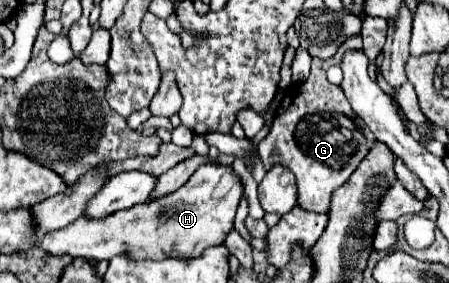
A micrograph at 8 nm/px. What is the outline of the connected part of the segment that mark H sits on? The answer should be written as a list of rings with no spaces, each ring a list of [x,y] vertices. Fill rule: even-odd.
[[[204,163],[194,171],[186,185],[176,189],[174,193],[158,199],[148,199],[140,205],[116,211],[102,219],[88,221],[86,217],[78,217],[64,231],[60,229],[46,233],[40,241],[40,247],[48,255],[70,255],[88,261],[110,261],[116,255],[128,255],[132,261],[142,261],[144,257],[192,259],[198,257],[204,249],[224,243],[226,235],[232,229],[242,193],[242,181],[232,173],[230,167]]]

